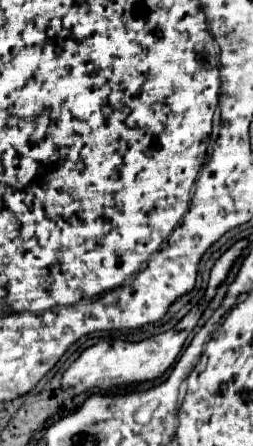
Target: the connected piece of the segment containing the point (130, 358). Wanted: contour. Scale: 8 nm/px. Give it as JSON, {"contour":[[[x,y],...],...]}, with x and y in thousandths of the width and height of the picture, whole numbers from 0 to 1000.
{"contour":[[[787,679],[779,688],[763,688],[676,742],[565,760],[565,765],[514,767],[474,760],[407,760],[368,778],[344,778],[289,814],[273,827],[257,827],[249,845],[241,845],[241,868],[265,886],[312,886],[312,881],[344,881],[368,872],[447,872],[447,868],[486,868],[486,863],[518,863],[518,859],[565,859],[589,850],[621,850],[636,845],[676,814],[692,809],[692,800],[708,796],[715,778],[739,765],[739,751],[763,742],[763,733],[779,729],[802,693],[818,679]]]}

